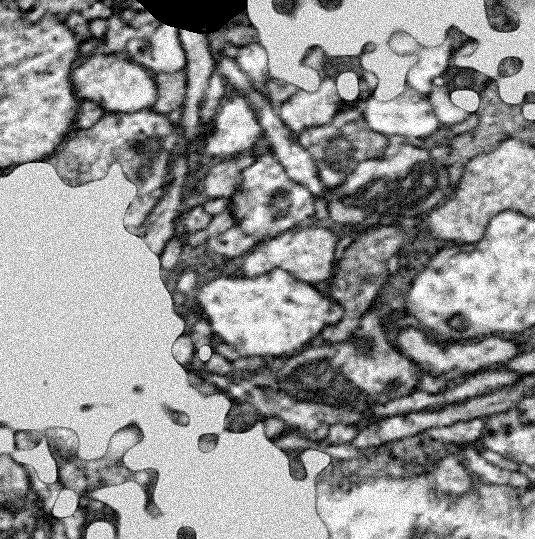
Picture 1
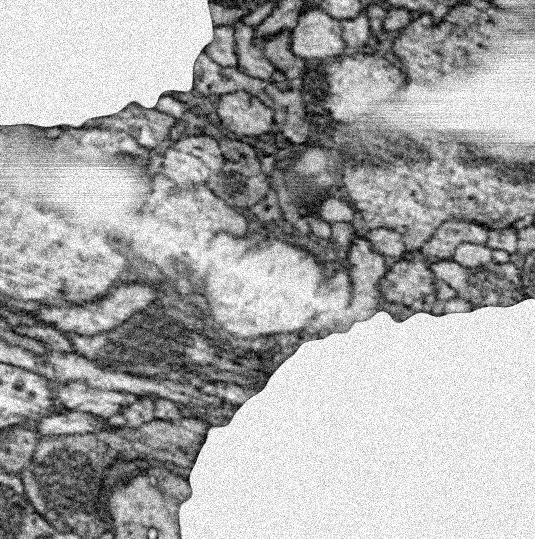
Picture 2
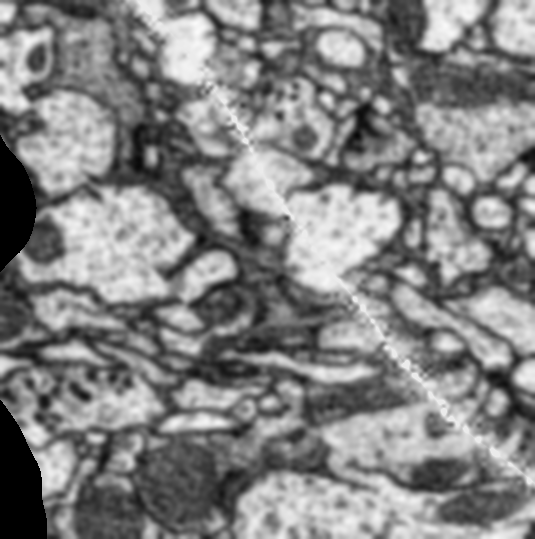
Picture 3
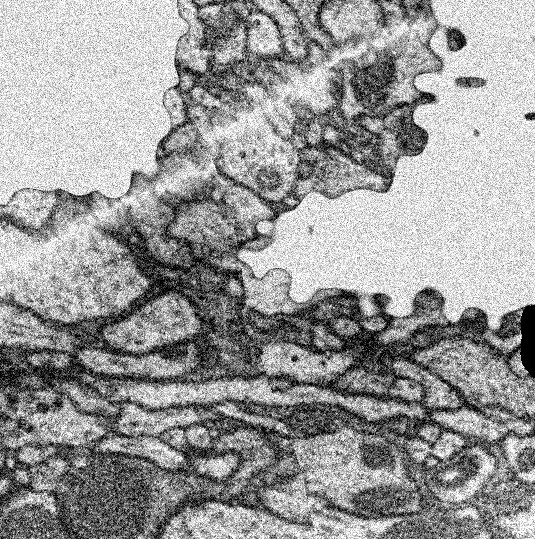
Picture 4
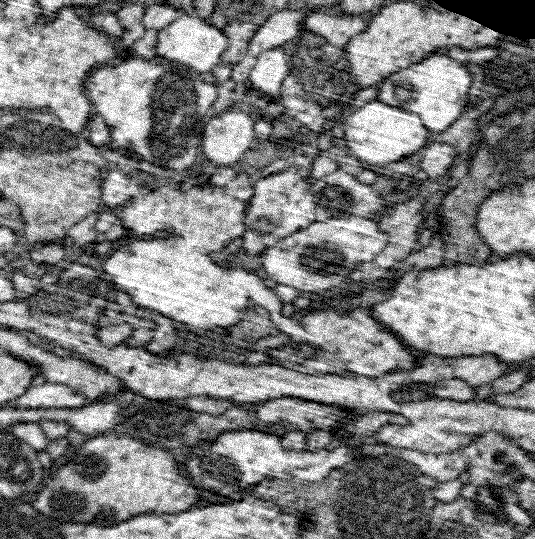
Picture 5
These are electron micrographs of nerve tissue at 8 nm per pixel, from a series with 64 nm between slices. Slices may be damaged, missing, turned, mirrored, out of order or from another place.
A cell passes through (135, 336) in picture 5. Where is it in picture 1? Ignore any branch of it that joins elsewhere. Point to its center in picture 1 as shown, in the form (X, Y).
(215, 365)

